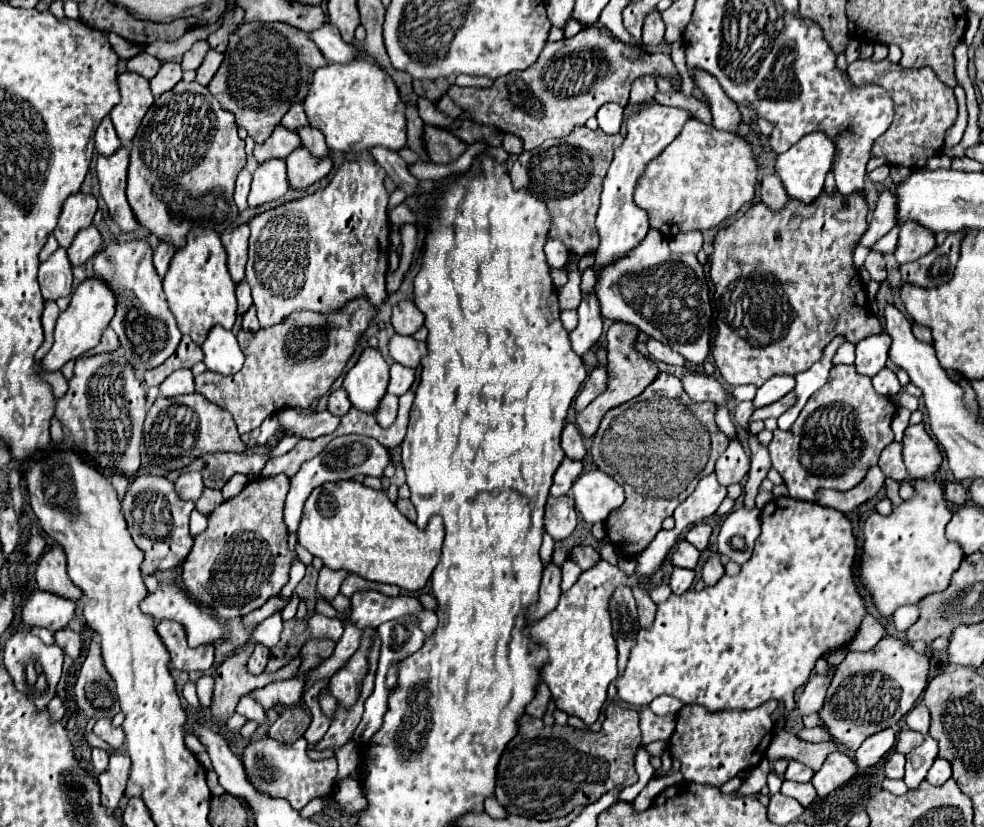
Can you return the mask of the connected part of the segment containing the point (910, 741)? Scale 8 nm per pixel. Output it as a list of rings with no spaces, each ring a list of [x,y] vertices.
[[[904,727],[904,729],[898,733],[896,751],[902,753],[902,755],[908,755],[908,753],[914,751],[918,745],[922,745],[922,741],[924,741],[924,735],[922,735],[922,733],[916,733],[916,731]]]

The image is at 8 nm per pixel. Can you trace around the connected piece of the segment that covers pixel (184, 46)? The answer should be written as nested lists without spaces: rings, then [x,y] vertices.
[[[220,21],[214,23],[214,25],[210,25],[210,27],[206,27],[206,29],[190,29],[178,41],[154,41],[154,43],[150,43],[146,47],[146,51],[150,55],[154,55],[156,59],[160,59],[160,61],[172,61],[172,59],[178,61],[194,45],[194,41],[206,39],[208,33],[212,33],[218,27],[220,27]]]

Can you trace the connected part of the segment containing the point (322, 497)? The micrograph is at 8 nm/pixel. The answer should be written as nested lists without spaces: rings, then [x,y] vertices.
[[[340,481],[324,483],[310,493],[310,497],[304,503],[304,515],[298,527],[298,541],[312,555],[320,557],[324,565],[330,569],[348,569],[370,581],[394,583],[406,591],[420,591],[440,561],[444,525],[440,517],[432,517],[428,527],[420,531],[396,509],[396,505],[388,499],[386,491],[374,491],[358,481]]]

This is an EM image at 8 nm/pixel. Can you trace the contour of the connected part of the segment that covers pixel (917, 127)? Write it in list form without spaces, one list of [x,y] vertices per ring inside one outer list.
[[[858,59],[848,65],[848,77],[856,87],[876,83],[884,87],[894,101],[894,121],[888,131],[872,145],[872,157],[884,157],[888,165],[902,165],[906,169],[922,169],[934,155],[942,155],[944,135],[956,121],[954,89],[944,85],[930,67],[902,69],[888,59],[872,61]]]

